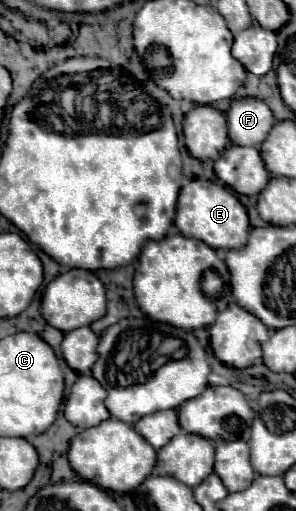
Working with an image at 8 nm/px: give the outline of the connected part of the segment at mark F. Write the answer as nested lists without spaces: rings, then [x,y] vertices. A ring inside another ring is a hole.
[[[254,97],[234,99],[226,113],[228,137],[234,145],[260,147],[274,125],[274,115],[270,107]]]

